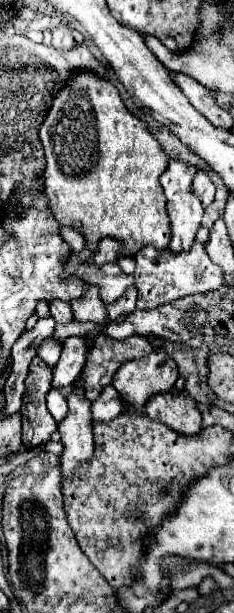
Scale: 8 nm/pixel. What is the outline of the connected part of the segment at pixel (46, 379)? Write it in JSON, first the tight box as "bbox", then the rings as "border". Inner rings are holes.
{"bbox":[22,356,56,448],"border":[[[40,356],[30,364],[26,378],[26,394],[22,414],[22,444],[28,448],[40,446],[50,440],[50,434],[56,432],[56,420],[52,420],[46,410],[46,394],[52,388],[52,366],[48,366]]]}

